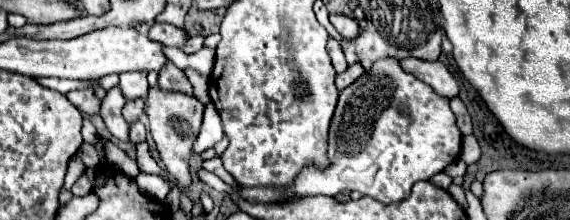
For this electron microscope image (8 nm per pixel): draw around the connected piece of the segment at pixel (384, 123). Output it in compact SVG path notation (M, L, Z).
M379 59L373 67L363 73L357 81L345 87L339 95L339 103L335 115L331 119L329 129L329 165L325 169L313 167L313 163L305 165L295 183L285 189L273 187L257 187L257 189L241 189L239 195L251 203L283 203L293 197L309 197L309 195L337 195L359 191L361 195L373 197L381 203L397 203L409 197L413 183L427 181L433 175L441 173L447 165L455 163L461 153L461 131L457 127L457 119L449 107L449 99L437 95L427 83L407 73L397 59Z

